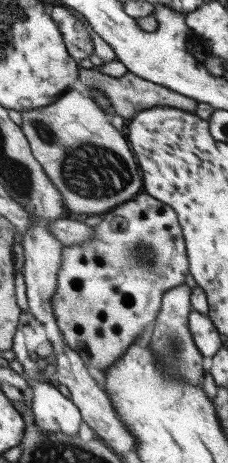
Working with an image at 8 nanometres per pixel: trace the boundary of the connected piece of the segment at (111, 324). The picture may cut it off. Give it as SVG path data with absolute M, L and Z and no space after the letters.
M142 191L103 213L103 220L92 228L94 235L90 239L69 247L62 246L52 306L57 327L67 345L79 354L85 367L101 371L109 367L155 319L163 292L184 283L188 261L176 213Z

